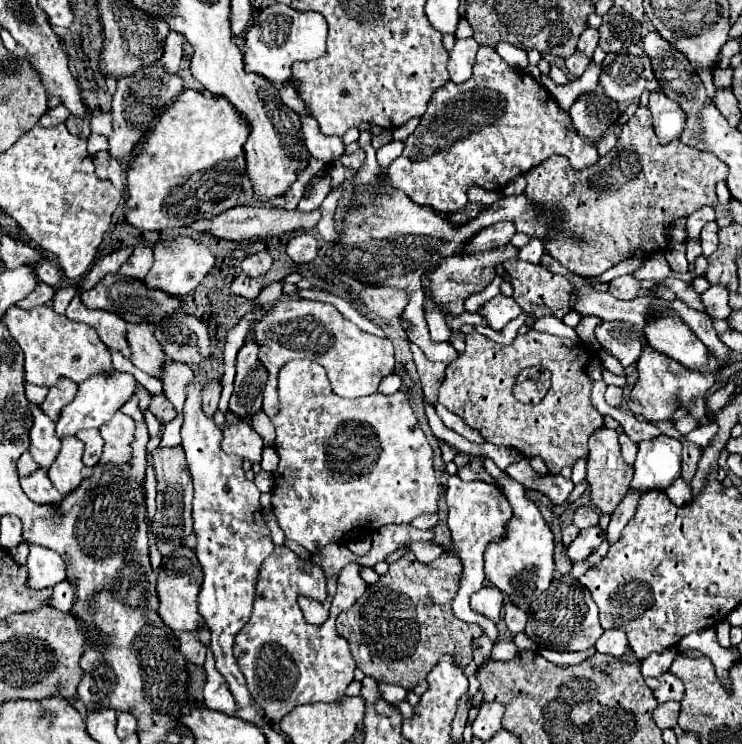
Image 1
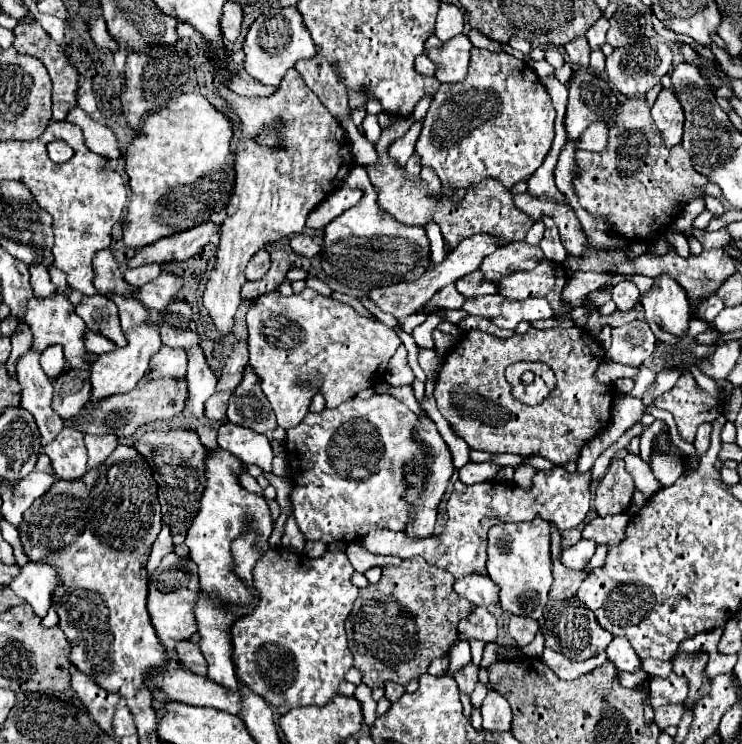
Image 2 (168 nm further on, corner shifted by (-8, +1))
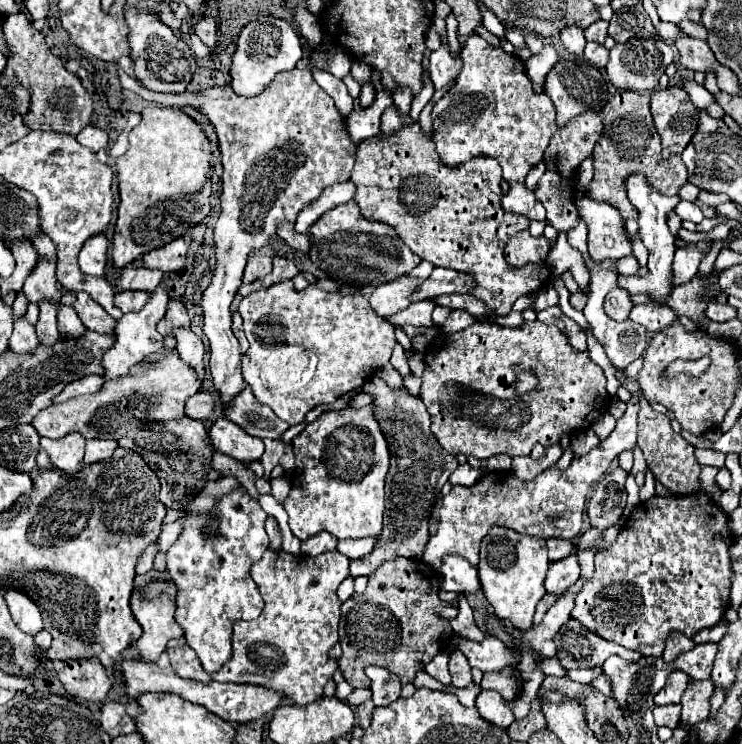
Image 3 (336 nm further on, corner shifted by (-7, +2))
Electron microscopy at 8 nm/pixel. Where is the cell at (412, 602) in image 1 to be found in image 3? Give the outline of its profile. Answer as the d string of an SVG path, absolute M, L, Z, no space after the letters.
M401 558L381 564L373 576L369 576L367 590L343 602L339 622L343 656L337 668L353 688L369 688L371 680L363 672L367 666L389 668L401 678L401 684L411 684L415 674L423 670L435 654L445 650L453 630L449 620L437 616L437 610L447 606L439 600L437 590L439 578L429 566Z

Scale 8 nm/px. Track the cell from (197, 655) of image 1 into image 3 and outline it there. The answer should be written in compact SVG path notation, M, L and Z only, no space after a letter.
M177 646L173 650L167 650L167 654L169 654L169 662L171 662L173 670L177 672L177 676L199 680L203 684L211 680L211 676L201 668L199 658L193 652L193 648L189 648L189 646Z

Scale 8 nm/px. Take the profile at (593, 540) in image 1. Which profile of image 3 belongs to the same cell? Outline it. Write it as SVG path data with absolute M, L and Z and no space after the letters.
M571 554L559 562L549 564L549 572L545 578L545 590L547 590L547 594L559 596L571 584L575 584L577 578L579 578L579 564L577 564L577 556Z

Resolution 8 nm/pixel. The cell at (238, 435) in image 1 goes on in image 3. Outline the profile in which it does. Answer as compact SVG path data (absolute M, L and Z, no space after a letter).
M219 418L211 426L209 440L217 452L245 464L251 464L263 456L263 440L249 436L237 424L231 424L229 418Z

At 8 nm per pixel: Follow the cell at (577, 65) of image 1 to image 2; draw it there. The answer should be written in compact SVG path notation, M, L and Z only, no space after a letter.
M578 37L578 39L570 41L570 45L564 45L564 49L566 49L566 53L574 65L578 65L580 69L588 69L592 49L590 49L586 37Z

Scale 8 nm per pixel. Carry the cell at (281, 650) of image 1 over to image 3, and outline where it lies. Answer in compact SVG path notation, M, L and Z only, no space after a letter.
M269 548L259 562L251 568L251 578L255 580L265 606L257 620L237 620L233 624L233 654L221 666L221 672L213 672L213 680L217 682L247 682L259 686L271 686L281 690L293 704L311 704L323 696L323 686L331 680L337 670L337 662L329 658L329 650L337 644L337 626L339 626L339 610L341 600L337 598L337 586L349 576L349 558L339 552L325 552L315 558L311 556L293 556L283 548Z

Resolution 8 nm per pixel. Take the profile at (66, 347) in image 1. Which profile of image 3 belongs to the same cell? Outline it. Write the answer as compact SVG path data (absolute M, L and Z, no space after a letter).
M39 256L37 268L33 268L33 272L27 276L23 290L29 298L29 302L37 304L41 298L51 298L59 304L61 292L57 288L57 280L55 280L55 262Z

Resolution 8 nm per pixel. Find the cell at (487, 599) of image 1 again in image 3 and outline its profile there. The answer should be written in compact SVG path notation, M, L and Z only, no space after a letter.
M455 554L445 556L441 562L439 574L441 574L441 588L443 590L463 592L463 594L481 590L477 570L461 556L455 556Z

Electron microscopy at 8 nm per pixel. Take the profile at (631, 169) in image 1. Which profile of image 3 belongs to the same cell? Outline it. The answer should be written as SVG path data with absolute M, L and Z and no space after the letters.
M617 90L605 108L601 110L603 118L603 134L595 144L593 160L595 160L595 176L589 184L587 198L601 200L615 206L623 218L637 218L637 210L631 206L625 194L625 178L633 172L643 172L649 184L665 196L677 194L677 190L687 182L687 168L681 162L681 156L673 154L669 160L661 158L661 138L653 126L651 110L649 110L649 94Z

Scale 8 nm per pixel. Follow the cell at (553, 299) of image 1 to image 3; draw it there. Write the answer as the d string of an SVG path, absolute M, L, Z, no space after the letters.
M415 122L413 126L403 128L401 132L397 132L397 134L391 136L391 138L377 138L377 136L373 136L373 138L363 140L363 142L359 144L359 148L357 148L357 160L355 160L355 166L353 166L353 172L351 172L351 182L353 182L355 188L357 188L353 200L357 202L357 206L361 208L361 214L363 214L367 220L389 224L389 226L397 232L397 236L411 248L411 252L417 254L421 260L427 260L427 262L431 262L433 266L447 266L447 268L453 268L453 270L459 270L459 272L465 272L465 274L473 276L475 286L473 286L471 294L477 296L487 308L493 308L493 312L497 312L499 316L509 314L513 302L515 302L519 296L531 294L531 292L535 292L535 290L539 290L539 288L543 286L543 282L539 280L541 268L539 268L537 264L527 264L525 268L513 268L513 266L508 264L507 260L505 260L504 249L507 242L518 232L529 228L529 218L525 218L525 216L521 216L521 214L505 212L505 210L501 208L501 204L499 204L499 198L501 198L501 188L499 188L499 182L501 182L501 166L497 164L497 160L493 160L493 158L489 158L489 156L477 156L477 158L467 160L467 162L461 162L461 164L457 164L457 166L445 166L445 164L441 164L441 158L437 156L437 150L435 150L435 144L433 144L433 134L431 134L431 132L423 132L423 128Z

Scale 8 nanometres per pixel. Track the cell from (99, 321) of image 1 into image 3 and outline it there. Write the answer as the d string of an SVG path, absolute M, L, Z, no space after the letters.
M79 292L73 308L75 308L79 320L85 324L85 328L89 328L93 332L101 332L101 334L115 332L115 320L109 314L105 314L105 310L99 304L95 304L89 294Z

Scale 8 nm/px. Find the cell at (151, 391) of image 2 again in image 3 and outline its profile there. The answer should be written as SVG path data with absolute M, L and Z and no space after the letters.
M163 348L163 352L155 352L153 356L141 360L141 364L135 364L129 370L129 376L105 382L93 396L77 396L65 404L51 404L33 418L31 426L45 438L63 438L65 434L77 430L85 438L117 440L131 428L137 428L137 424L165 422L185 416L185 400L197 394L199 388L201 382L197 380L197 372L179 358L177 350Z

